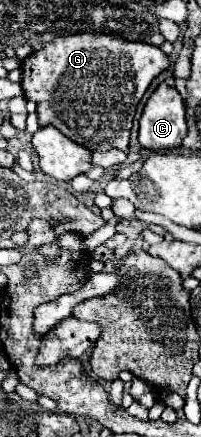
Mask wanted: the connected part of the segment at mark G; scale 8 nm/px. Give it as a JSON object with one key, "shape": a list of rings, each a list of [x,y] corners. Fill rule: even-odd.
{"shape":[[[75,33],[67,37],[57,37],[47,43],[45,49],[31,53],[21,63],[23,71],[23,91],[25,97],[37,103],[39,125],[53,125],[71,141],[87,147],[89,151],[109,151],[121,149],[127,151],[131,121],[135,117],[137,103],[147,91],[149,83],[169,67],[167,55],[153,45],[147,43],[131,43],[121,37],[105,35],[105,33]]]}

